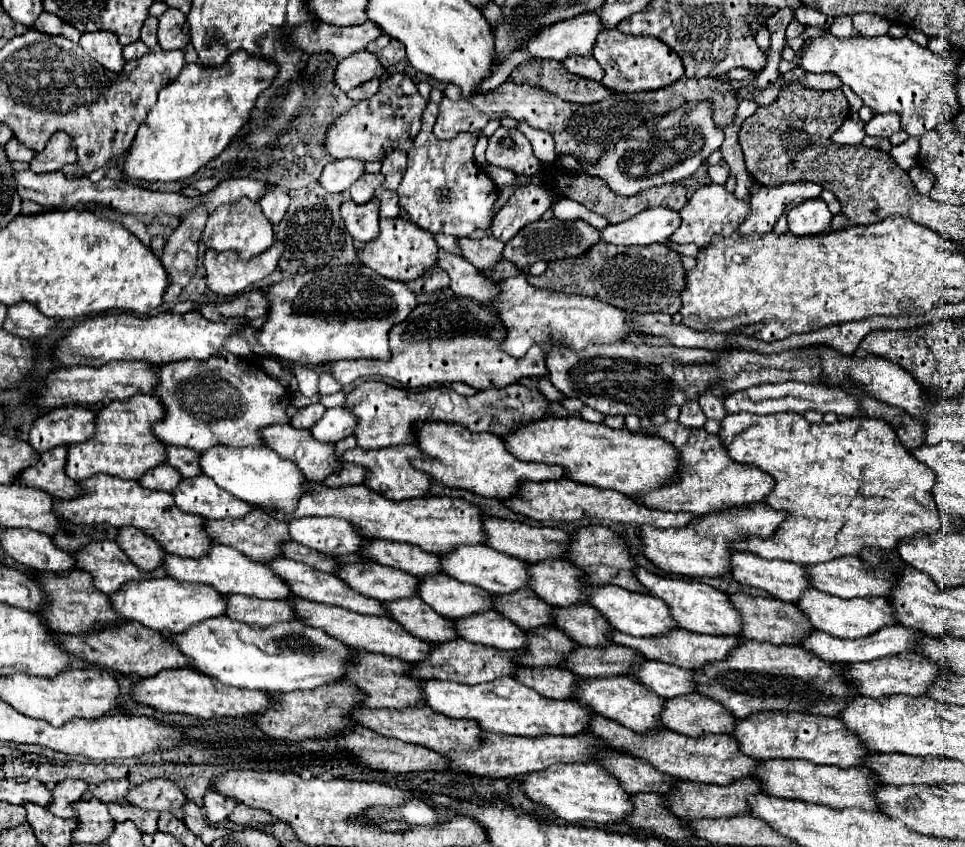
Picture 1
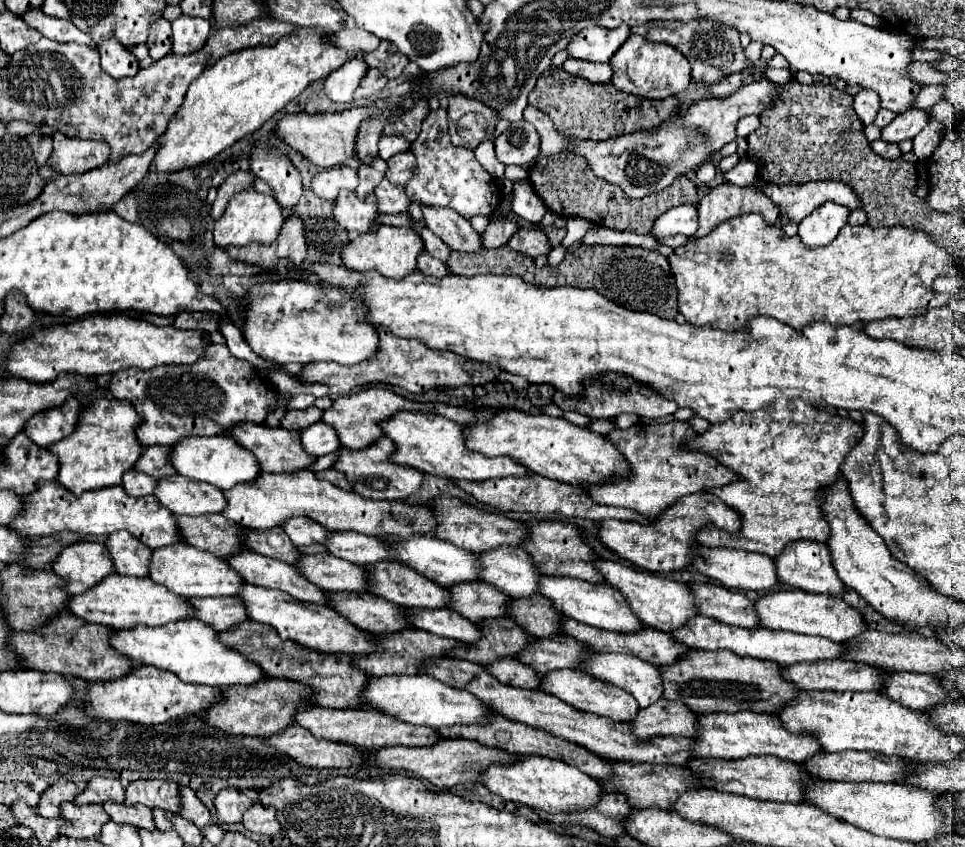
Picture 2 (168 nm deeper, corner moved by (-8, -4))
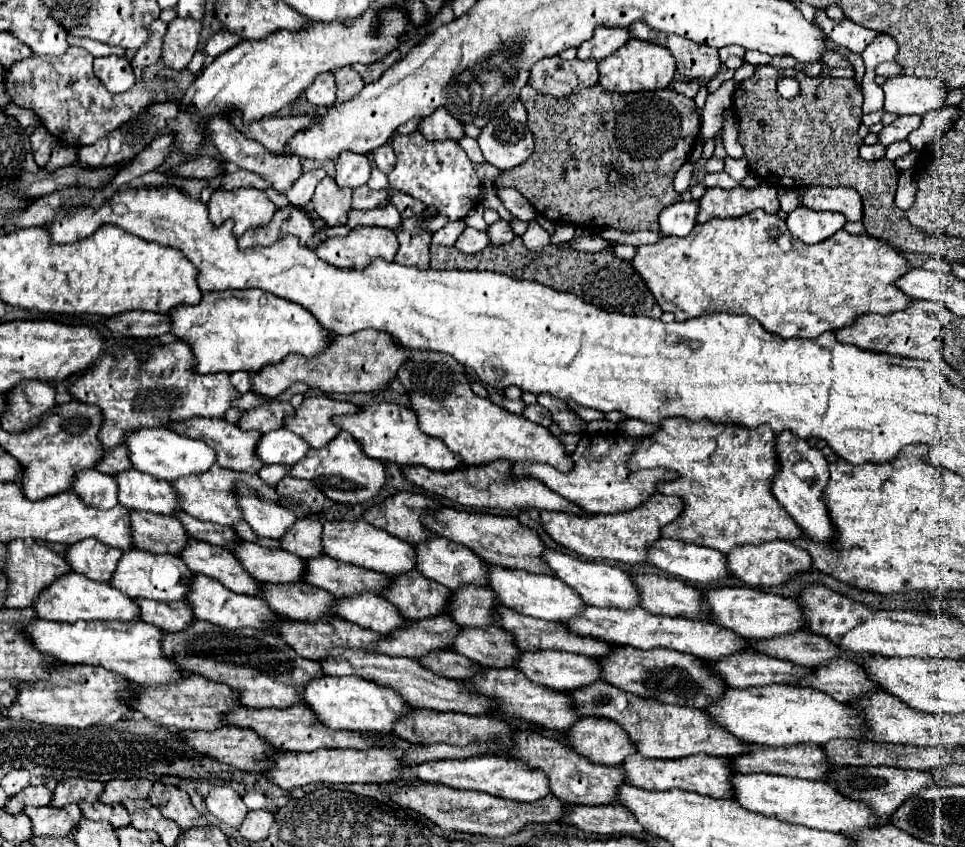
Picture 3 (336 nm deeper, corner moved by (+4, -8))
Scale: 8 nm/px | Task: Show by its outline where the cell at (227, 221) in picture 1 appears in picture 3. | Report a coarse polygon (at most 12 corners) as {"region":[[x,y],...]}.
{"region":[[216,188],[212,224],[234,220],[234,234],[268,224],[276,206],[256,188]]}

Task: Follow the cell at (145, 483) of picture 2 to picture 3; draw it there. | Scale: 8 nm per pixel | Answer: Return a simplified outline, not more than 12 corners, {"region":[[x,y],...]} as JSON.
{"region":[[78,472],[72,490],[86,506],[110,510],[118,504],[114,476]]}

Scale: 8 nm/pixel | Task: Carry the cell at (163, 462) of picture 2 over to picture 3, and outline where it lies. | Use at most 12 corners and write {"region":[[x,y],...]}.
{"region":[[108,448],[96,462],[102,474],[118,474],[130,468],[126,448]]}

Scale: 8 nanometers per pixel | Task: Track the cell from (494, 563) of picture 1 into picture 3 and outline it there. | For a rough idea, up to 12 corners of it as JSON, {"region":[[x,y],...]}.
{"region":[[364,520],[326,522],[322,550],[390,576],[414,570],[414,548]]}

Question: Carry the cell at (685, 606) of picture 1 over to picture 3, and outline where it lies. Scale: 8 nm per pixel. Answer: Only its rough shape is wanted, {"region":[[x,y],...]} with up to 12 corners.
{"region":[[546,550],[542,562],[584,604],[636,608],[638,588],[606,562]]}

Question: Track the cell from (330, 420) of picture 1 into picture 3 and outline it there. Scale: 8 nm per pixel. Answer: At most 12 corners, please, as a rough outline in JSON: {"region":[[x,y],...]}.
{"region":[[286,428],[260,436],[254,454],[268,464],[290,466],[310,446]]}

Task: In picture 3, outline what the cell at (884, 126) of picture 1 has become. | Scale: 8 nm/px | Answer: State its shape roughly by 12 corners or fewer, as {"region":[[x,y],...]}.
{"region":[[920,116],[896,118],[880,132],[880,144],[906,140],[920,126]]}

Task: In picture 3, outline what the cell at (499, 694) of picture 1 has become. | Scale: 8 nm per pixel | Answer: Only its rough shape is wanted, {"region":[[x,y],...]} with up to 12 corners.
{"region":[[356,676],[308,680],[302,702],[326,728],[392,732],[408,704]]}

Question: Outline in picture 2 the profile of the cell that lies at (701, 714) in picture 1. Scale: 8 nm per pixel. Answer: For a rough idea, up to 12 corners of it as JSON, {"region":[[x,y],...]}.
{"region":[[658,700],[630,722],[638,738],[696,736],[698,714]]}

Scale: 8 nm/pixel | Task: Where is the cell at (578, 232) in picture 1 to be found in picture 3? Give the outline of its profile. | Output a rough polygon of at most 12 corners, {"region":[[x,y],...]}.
{"region":[[506,220],[490,224],[486,234],[494,246],[508,244],[514,232]]}

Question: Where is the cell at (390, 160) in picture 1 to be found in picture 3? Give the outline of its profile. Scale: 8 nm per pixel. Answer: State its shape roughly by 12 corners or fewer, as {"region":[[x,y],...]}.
{"region":[[392,146],[374,148],[378,170],[390,174],[396,160]]}

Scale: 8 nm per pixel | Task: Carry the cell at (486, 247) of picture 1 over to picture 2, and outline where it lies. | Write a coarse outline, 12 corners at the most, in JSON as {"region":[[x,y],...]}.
{"region":[[422,208],[450,250],[476,254],[482,236],[450,208]]}

